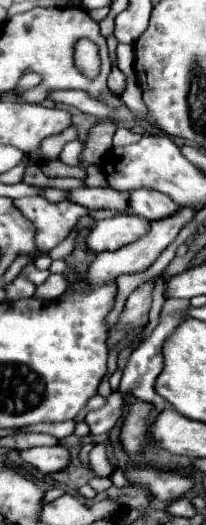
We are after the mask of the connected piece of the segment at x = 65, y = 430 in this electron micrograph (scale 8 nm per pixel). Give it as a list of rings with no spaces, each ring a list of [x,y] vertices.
[[[67,421],[67,423],[41,423],[41,425],[33,425],[27,429],[19,429],[17,433],[47,433],[53,435],[57,441],[69,437],[73,433],[75,421]]]

